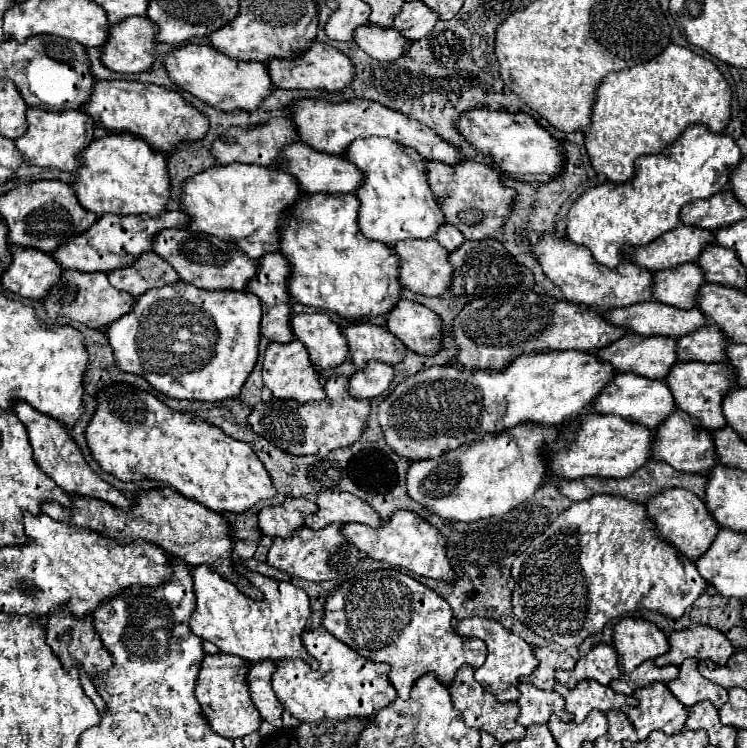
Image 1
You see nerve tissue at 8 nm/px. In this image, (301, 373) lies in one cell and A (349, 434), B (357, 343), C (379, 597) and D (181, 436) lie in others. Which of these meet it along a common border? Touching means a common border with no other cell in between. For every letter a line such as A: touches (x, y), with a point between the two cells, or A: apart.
A: touches (305, 402)
B: apart
C: apart
D: apart

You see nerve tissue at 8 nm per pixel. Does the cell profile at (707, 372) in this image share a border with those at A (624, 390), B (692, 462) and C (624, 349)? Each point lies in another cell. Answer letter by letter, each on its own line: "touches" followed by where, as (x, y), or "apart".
A: touches (671, 392)
B: touches (695, 419)
C: touches (670, 371)

